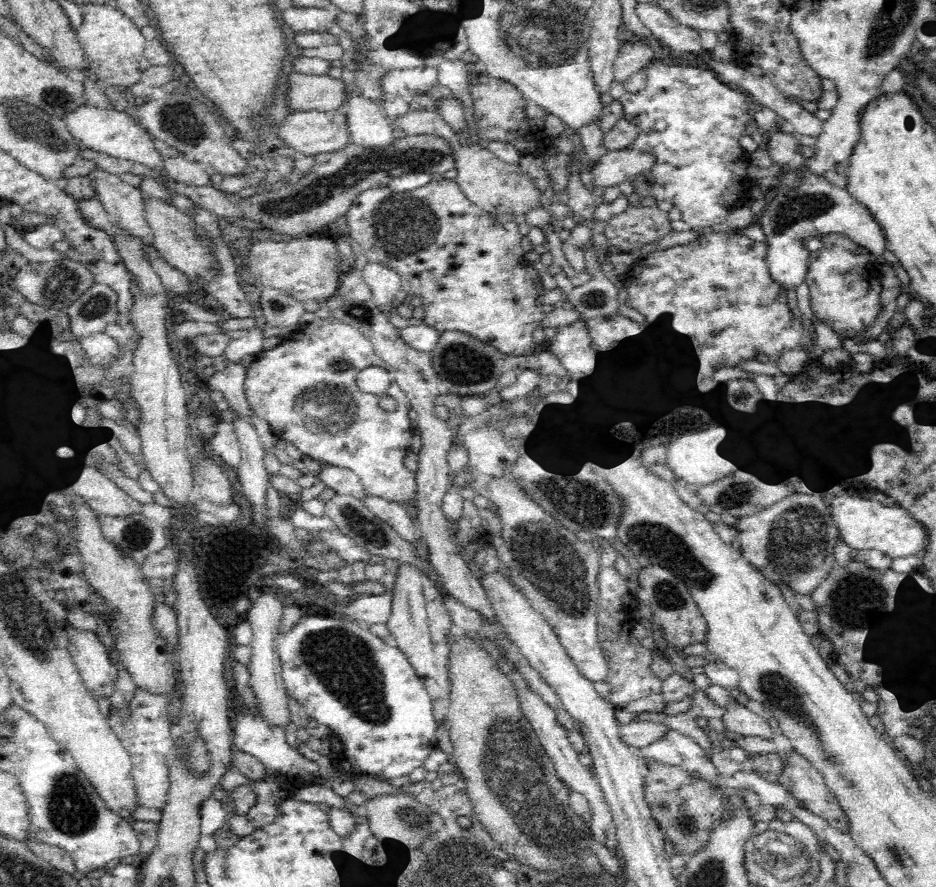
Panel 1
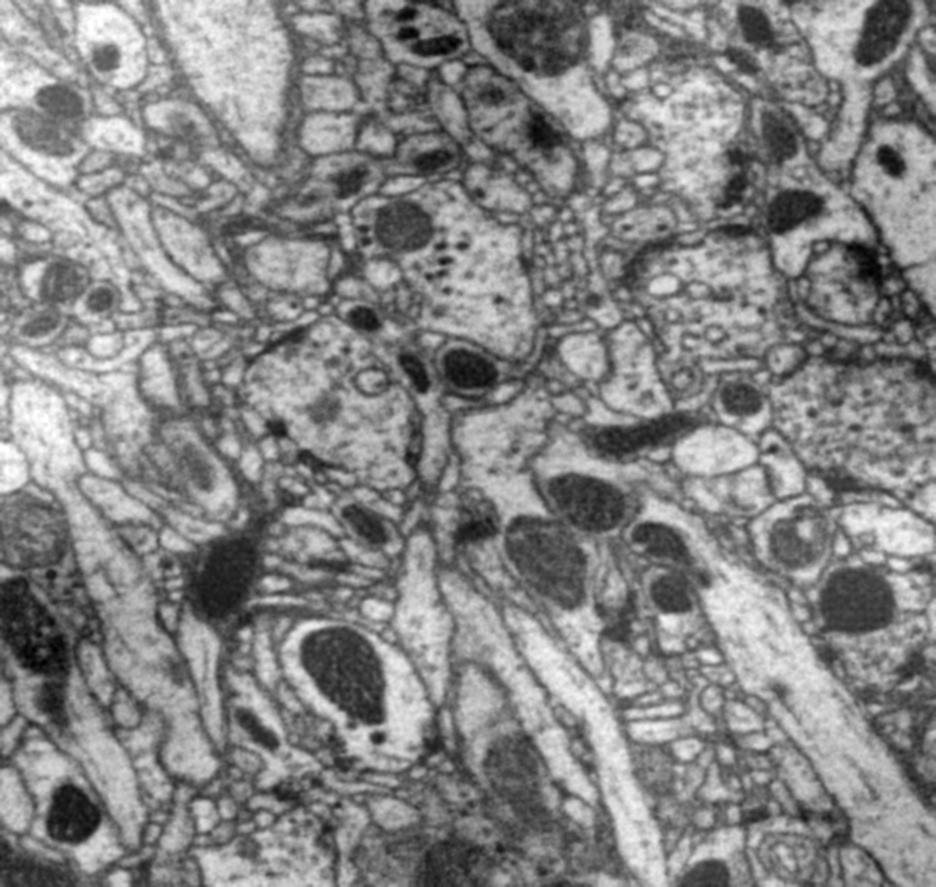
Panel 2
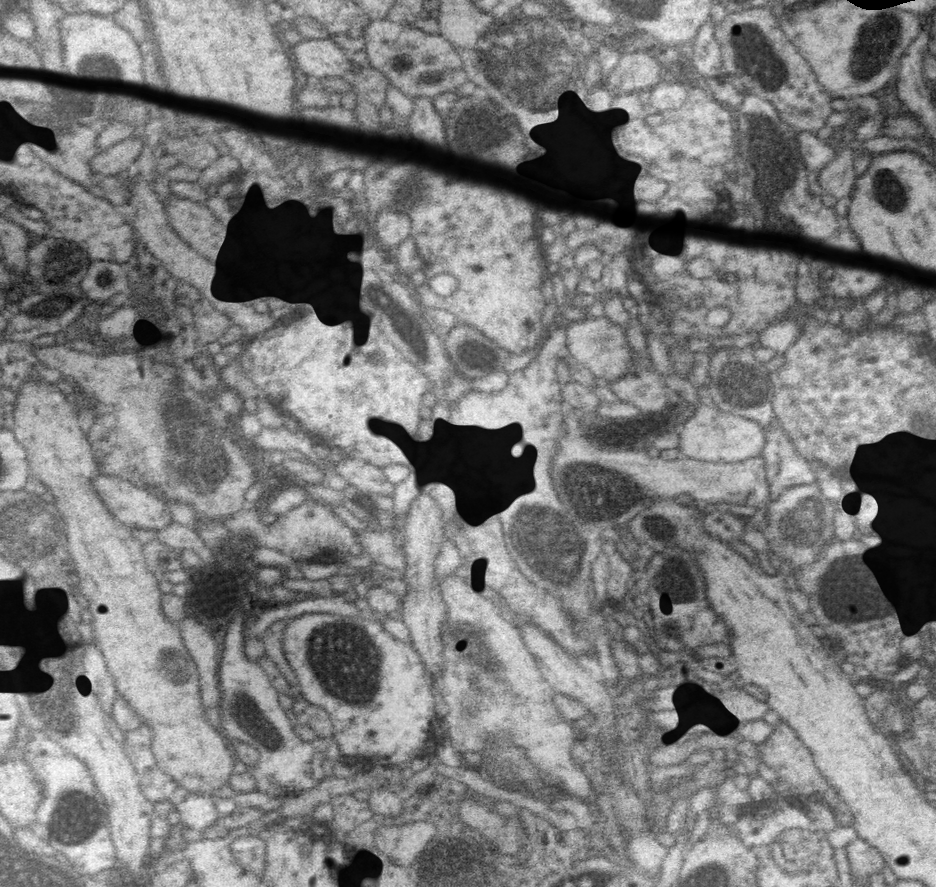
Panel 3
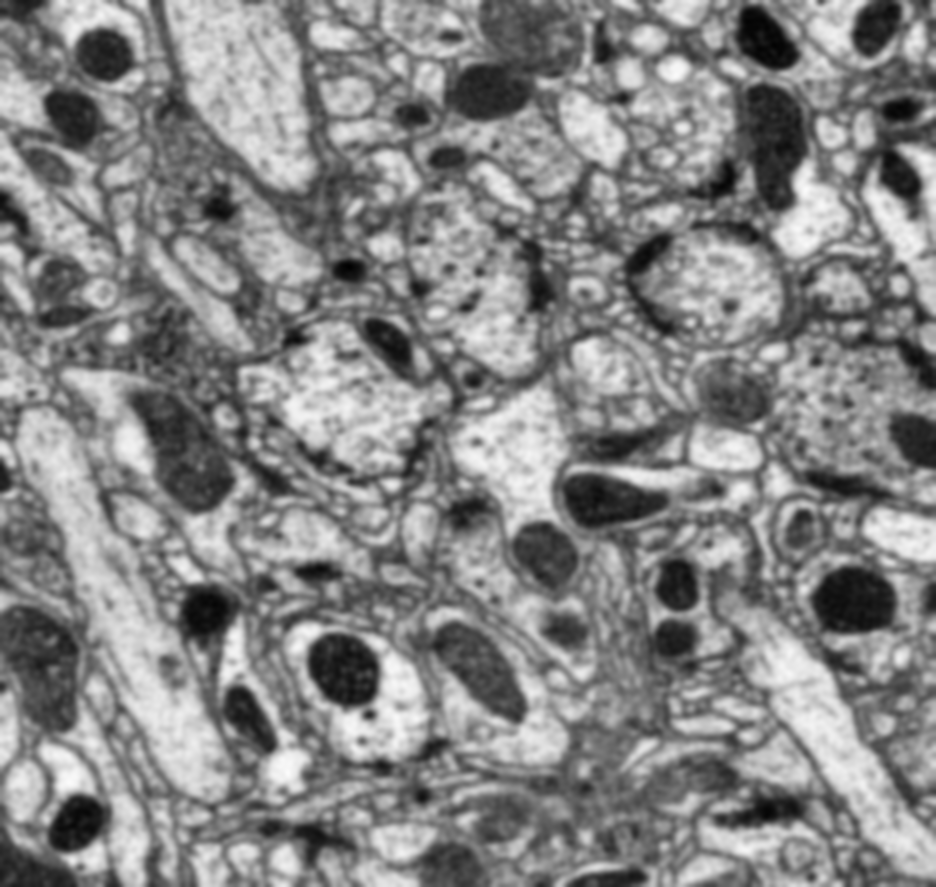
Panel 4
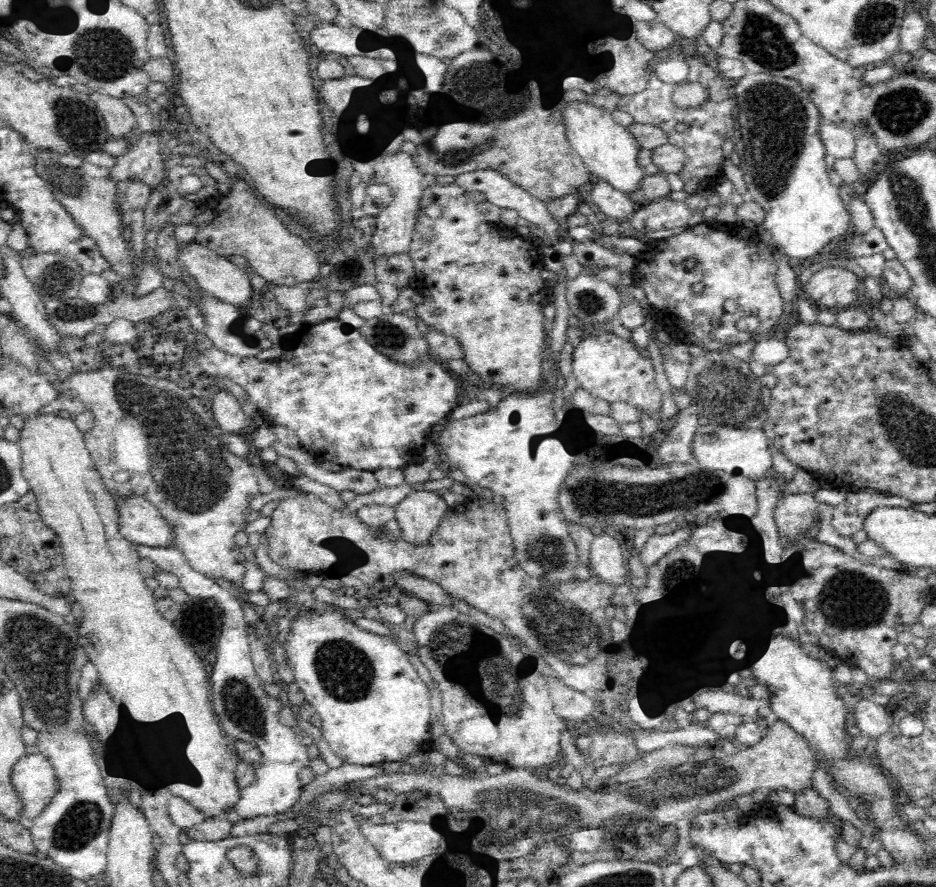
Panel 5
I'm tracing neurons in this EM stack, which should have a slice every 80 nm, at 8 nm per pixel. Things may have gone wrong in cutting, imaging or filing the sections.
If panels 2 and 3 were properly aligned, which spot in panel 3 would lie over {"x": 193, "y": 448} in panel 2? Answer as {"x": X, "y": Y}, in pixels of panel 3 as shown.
{"x": 196, "y": 434}

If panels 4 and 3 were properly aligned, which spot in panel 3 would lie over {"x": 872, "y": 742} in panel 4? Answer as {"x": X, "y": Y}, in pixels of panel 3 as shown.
{"x": 874, "y": 733}

